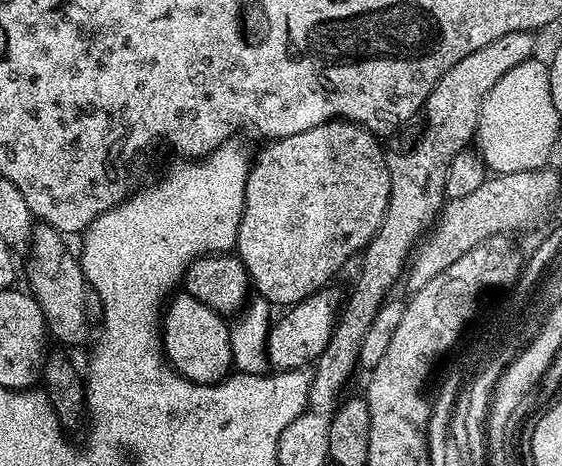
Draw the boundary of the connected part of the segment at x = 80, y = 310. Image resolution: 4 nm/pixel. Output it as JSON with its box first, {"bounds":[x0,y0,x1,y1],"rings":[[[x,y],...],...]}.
{"bounds":[26,224,92,346],"rings":[[[38,224],[33,227],[33,229],[30,232],[30,241],[28,243],[28,251],[30,250],[30,263],[26,266],[26,278],[28,281],[30,281],[29,289],[32,291],[34,295],[34,299],[37,300],[37,302],[40,304],[40,308],[42,309],[42,314],[47,320],[47,323],[49,323],[48,330],[51,335],[54,334],[56,337],[59,338],[62,342],[67,342],[70,346],[82,346],[85,344],[86,341],[89,343],[91,341],[90,338],[90,298],[92,302],[92,294],[91,291],[88,289],[88,283],[84,275],[82,275],[82,267],[79,265],[77,261],[74,262],[66,262],[66,246],[64,243],[63,235],[59,234],[58,230],[56,228],[52,228],[51,226],[47,226],[45,224]]]}

